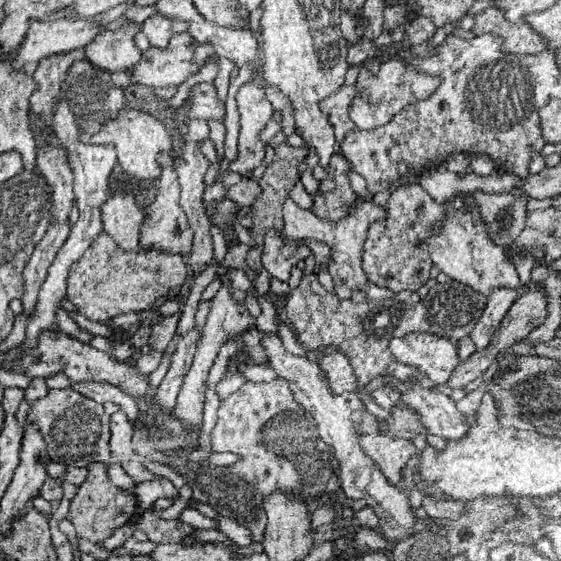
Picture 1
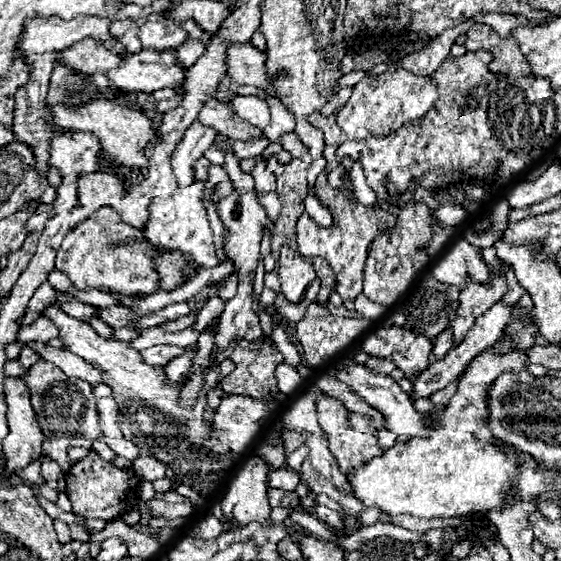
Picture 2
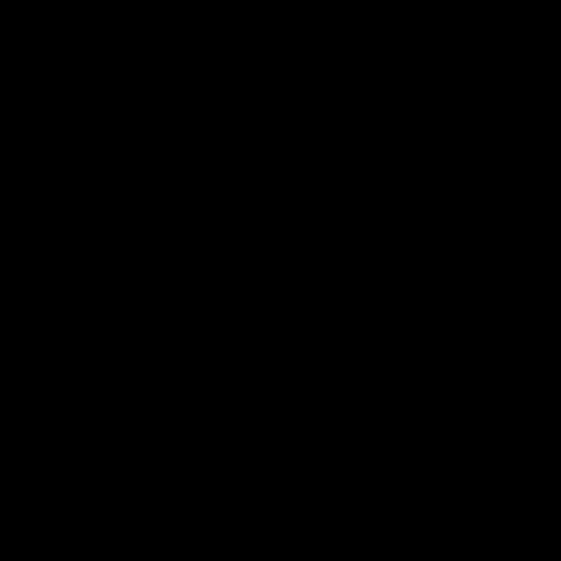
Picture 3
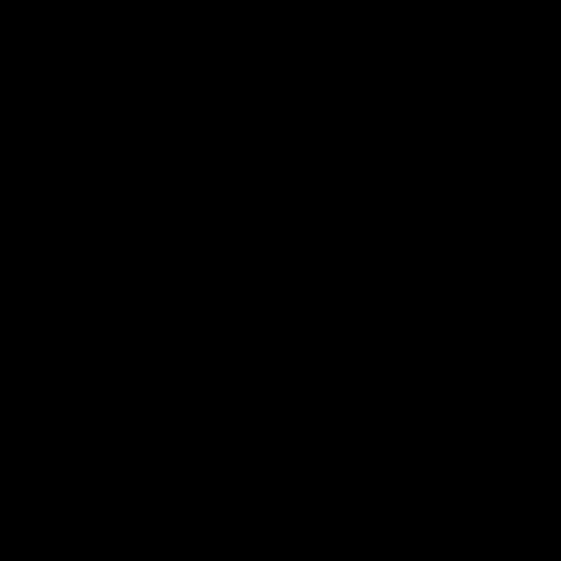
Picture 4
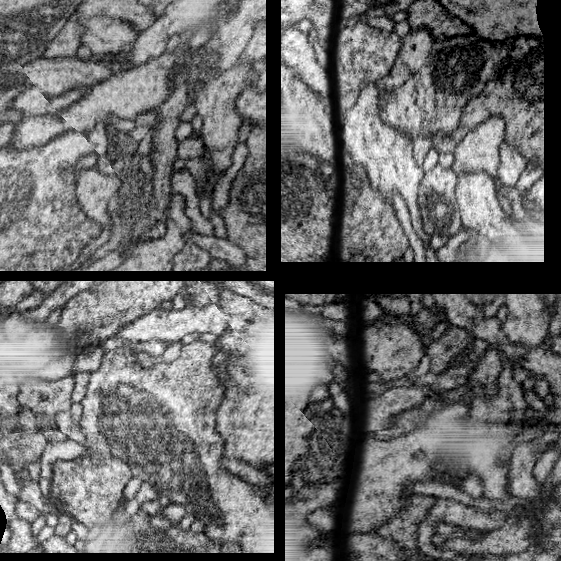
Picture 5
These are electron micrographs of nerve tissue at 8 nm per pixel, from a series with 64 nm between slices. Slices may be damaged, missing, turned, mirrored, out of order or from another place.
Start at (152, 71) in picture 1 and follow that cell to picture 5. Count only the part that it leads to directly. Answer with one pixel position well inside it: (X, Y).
(103, 36)

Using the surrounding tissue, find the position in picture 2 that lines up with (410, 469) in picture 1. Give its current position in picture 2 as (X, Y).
(374, 473)

